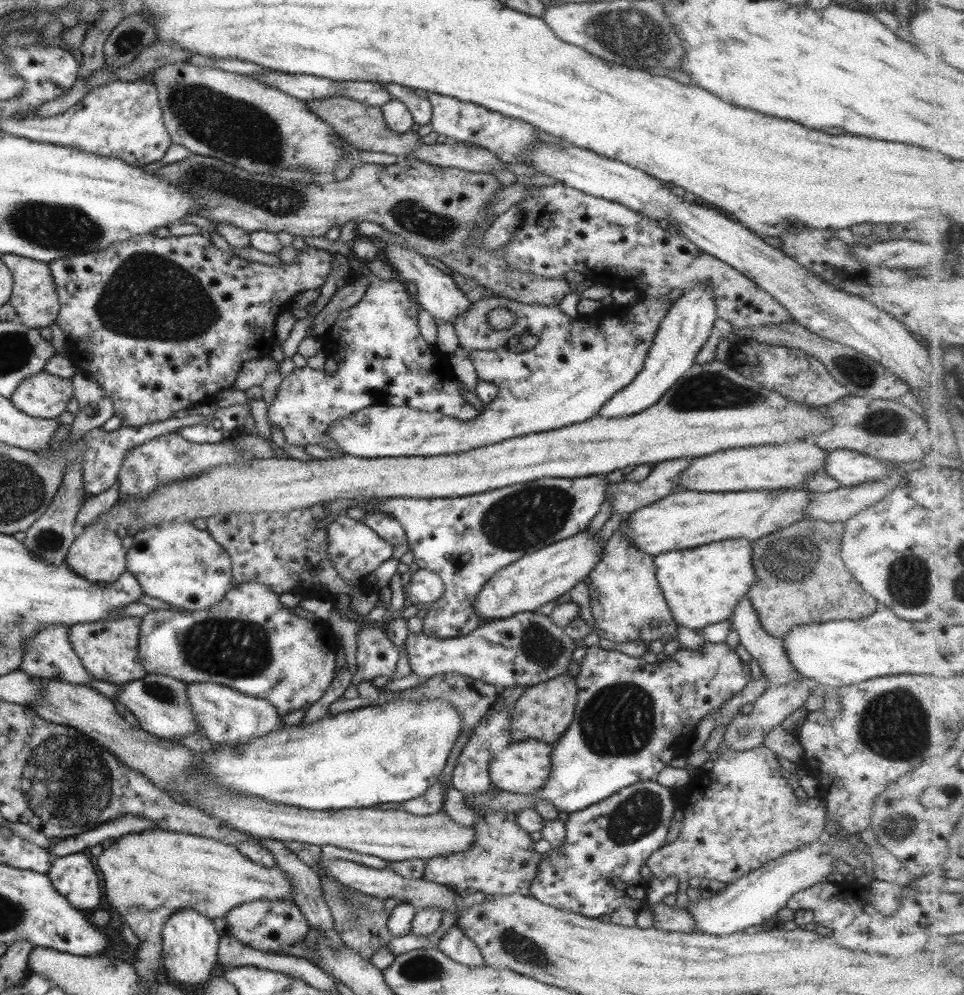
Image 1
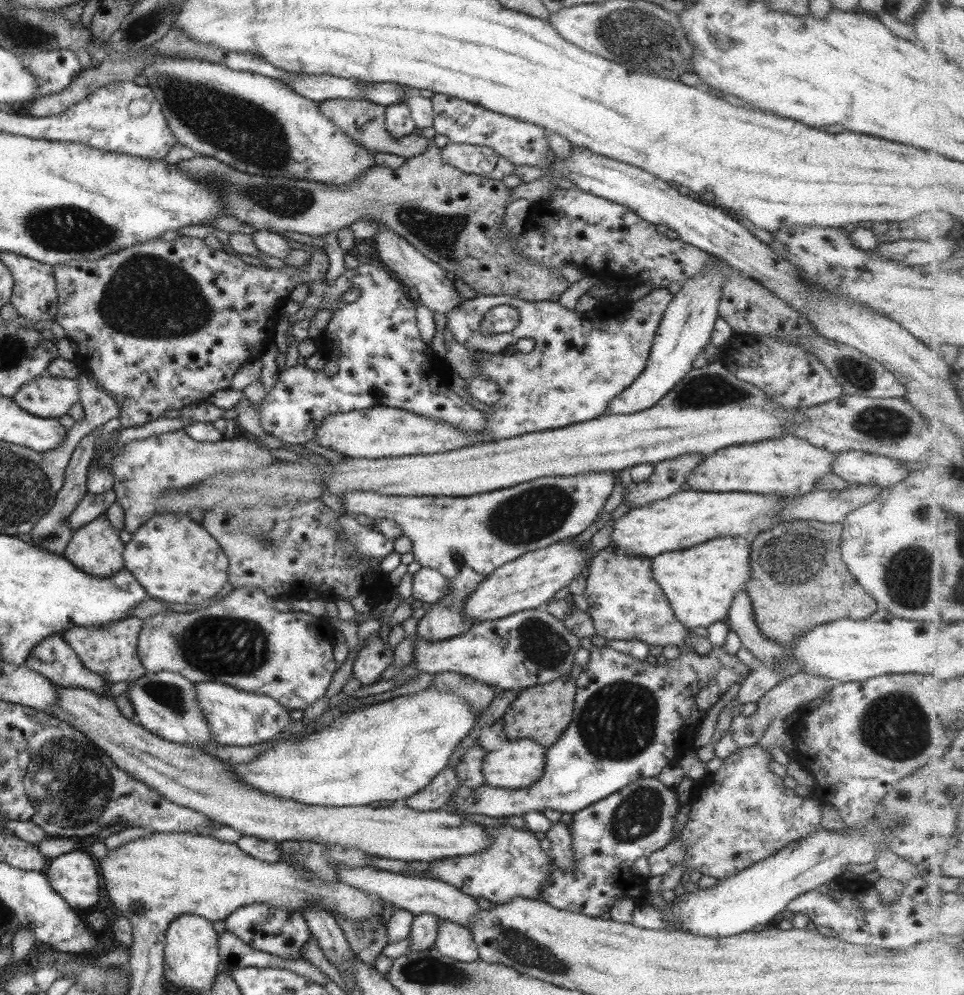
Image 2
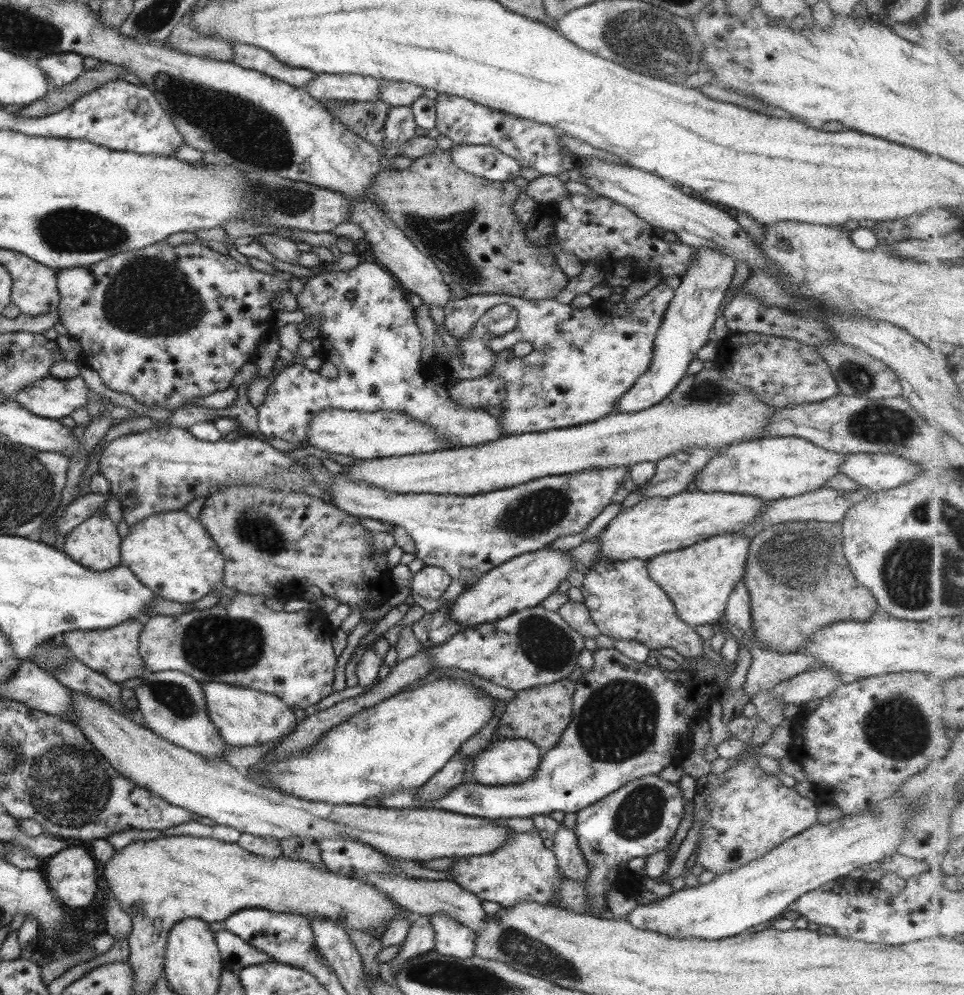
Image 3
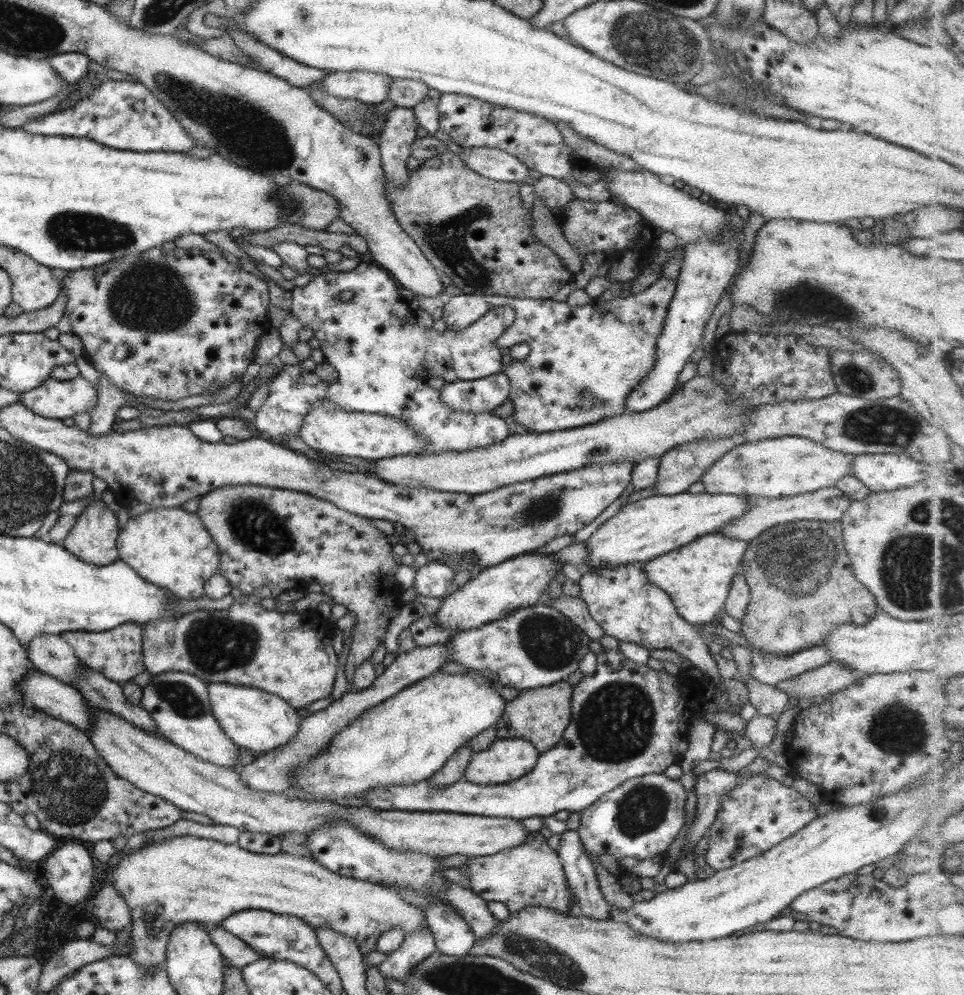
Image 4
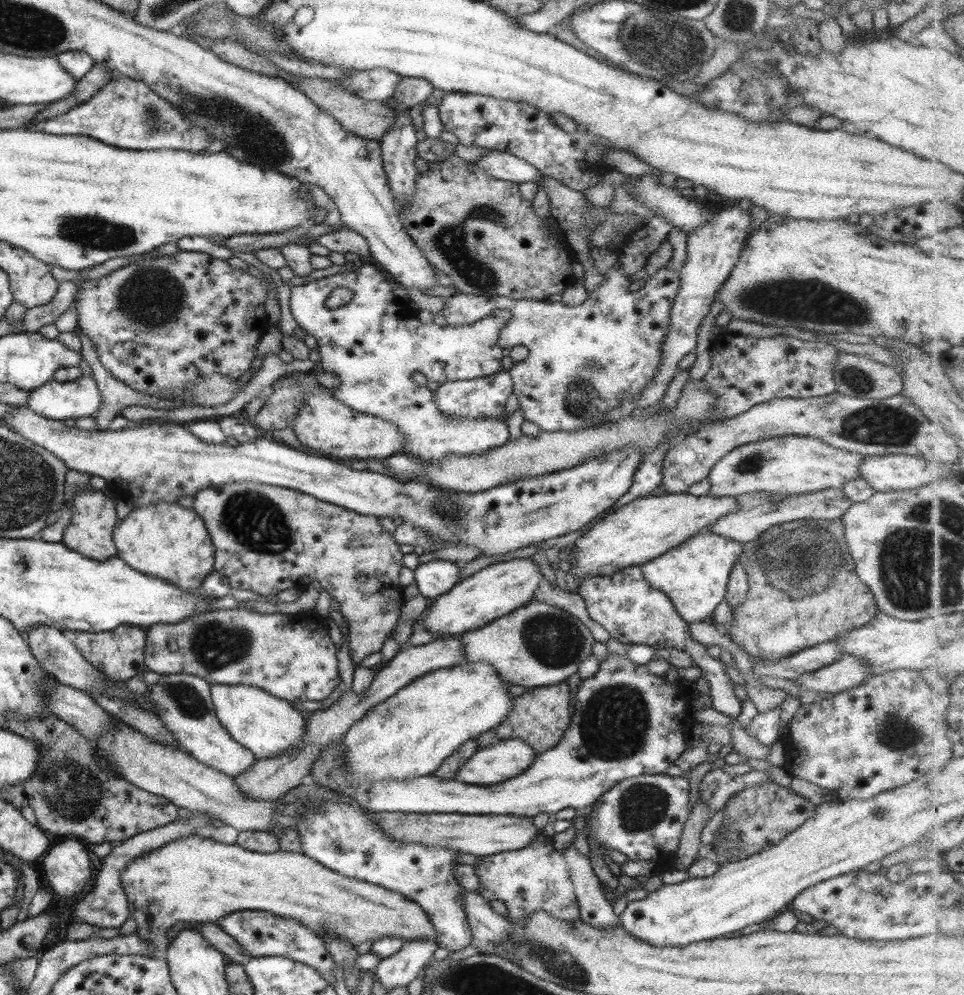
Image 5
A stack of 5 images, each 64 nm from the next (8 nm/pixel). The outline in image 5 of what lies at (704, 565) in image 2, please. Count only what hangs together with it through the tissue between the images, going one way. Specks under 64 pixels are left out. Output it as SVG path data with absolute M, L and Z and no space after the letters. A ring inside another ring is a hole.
M704 531L640 564L640 569L647 584L665 594L677 615L686 623L711 621L714 608L724 598L731 568L737 562L742 546L739 542Z

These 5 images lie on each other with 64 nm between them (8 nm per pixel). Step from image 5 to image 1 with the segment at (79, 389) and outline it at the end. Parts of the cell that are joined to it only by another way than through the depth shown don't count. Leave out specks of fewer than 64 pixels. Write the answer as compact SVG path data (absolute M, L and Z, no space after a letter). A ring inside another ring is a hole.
M41 370L23 380L8 399L27 416L49 420L65 411L71 395L70 379Z

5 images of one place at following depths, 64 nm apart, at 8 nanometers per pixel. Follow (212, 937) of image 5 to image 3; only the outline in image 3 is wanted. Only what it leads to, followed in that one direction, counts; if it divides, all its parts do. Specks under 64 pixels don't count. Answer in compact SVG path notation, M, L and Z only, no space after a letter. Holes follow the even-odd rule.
M221 929L214 932L215 945L218 948L222 964L222 971L239 973L241 968L253 966L253 964L265 964L275 962L267 954L259 952L253 945L245 944L238 936L228 930Z

